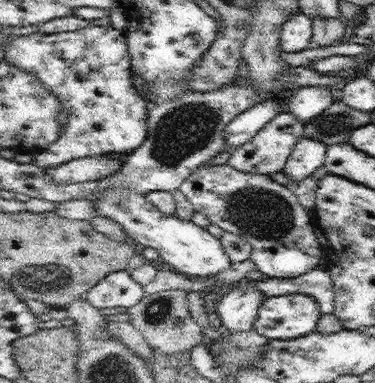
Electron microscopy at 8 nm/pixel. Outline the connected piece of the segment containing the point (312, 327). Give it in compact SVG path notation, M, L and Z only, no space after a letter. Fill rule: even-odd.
M309 294L268 297L259 312L255 329L272 339L292 340L319 330L323 317L319 300Z

